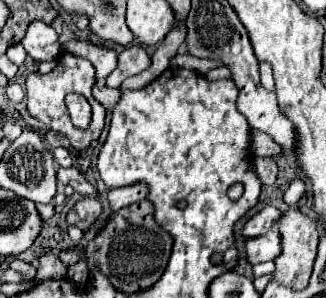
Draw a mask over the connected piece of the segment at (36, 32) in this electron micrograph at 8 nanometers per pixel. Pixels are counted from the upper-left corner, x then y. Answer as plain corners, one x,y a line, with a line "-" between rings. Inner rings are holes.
33,22
27,28
27,34
23,38
23,46
31,58
37,62
55,60
61,52
61,44
57,38
57,32
45,24
45,22

